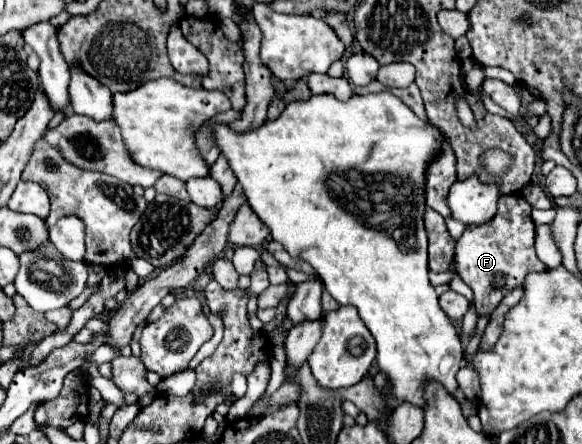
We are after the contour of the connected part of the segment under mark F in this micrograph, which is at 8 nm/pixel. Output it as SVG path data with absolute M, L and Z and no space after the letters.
M500 196L496 216L474 228L466 228L456 242L456 268L460 278L474 292L474 310L478 316L490 316L506 292L524 284L530 272L548 270L534 252L536 226L532 222L532 206L520 196Z

